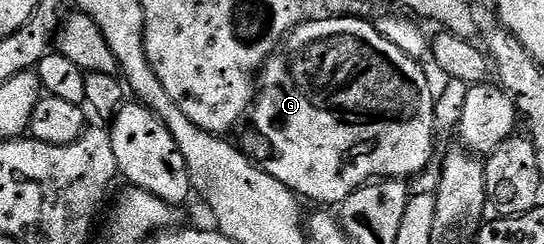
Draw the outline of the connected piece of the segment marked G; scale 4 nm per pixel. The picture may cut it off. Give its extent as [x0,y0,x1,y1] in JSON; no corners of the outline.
[250,16,436,202]

